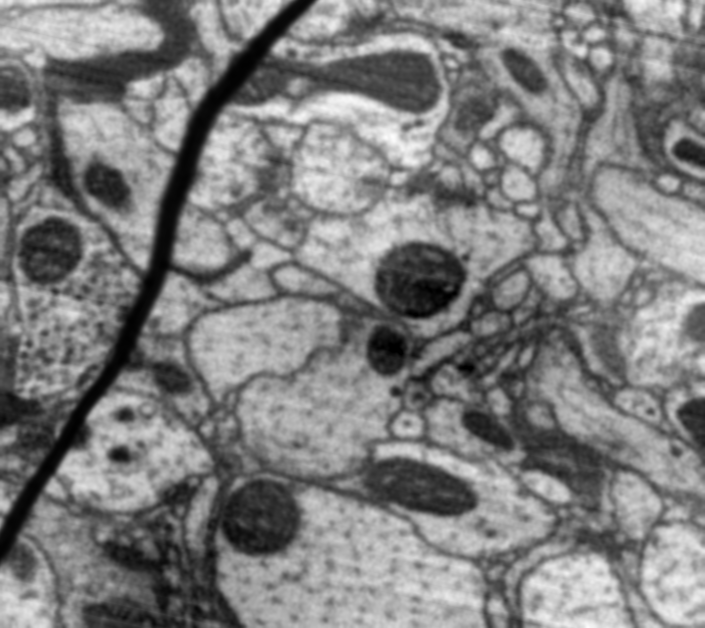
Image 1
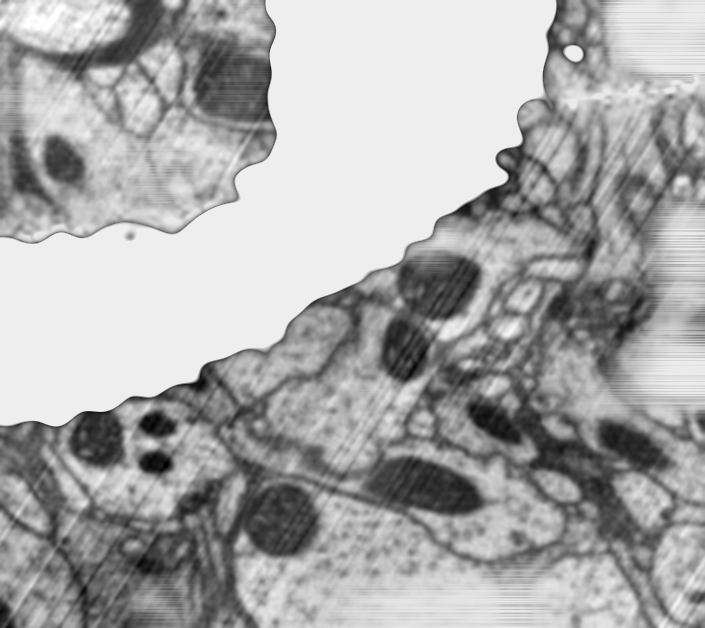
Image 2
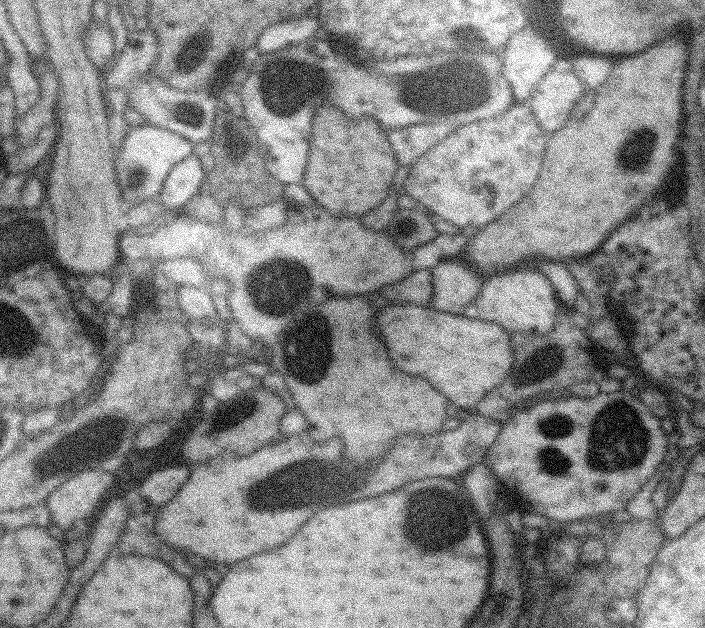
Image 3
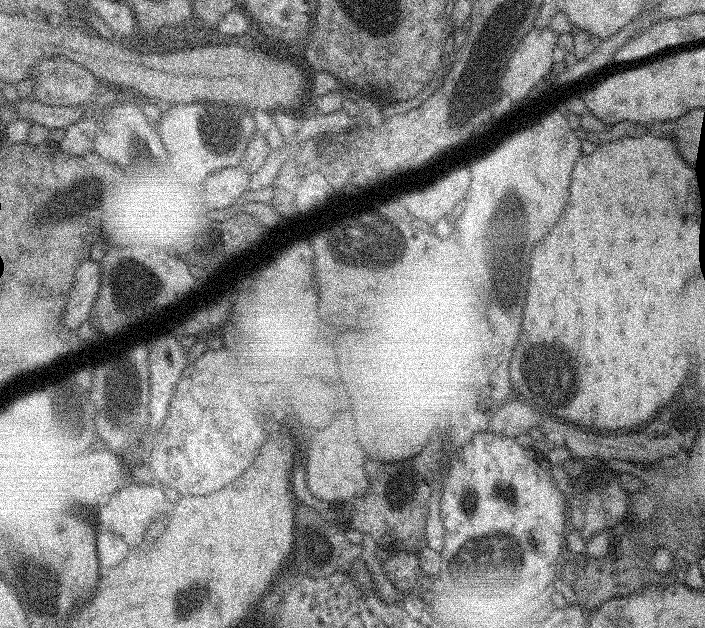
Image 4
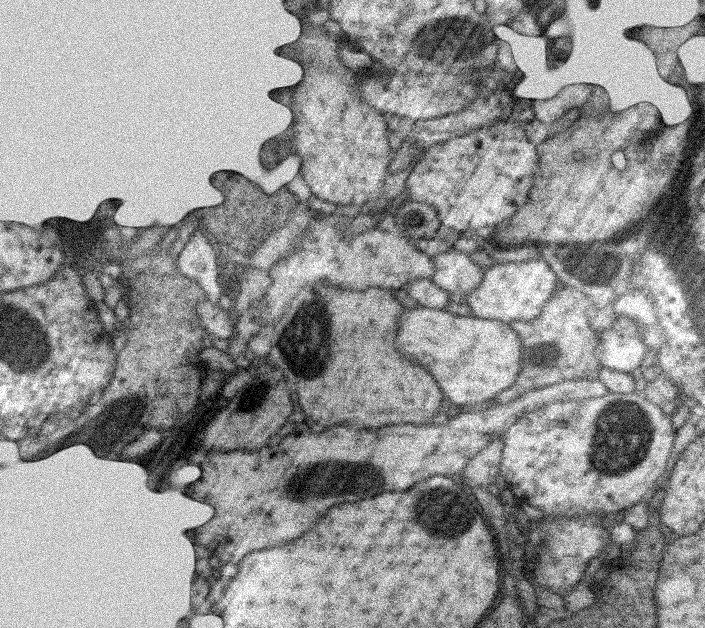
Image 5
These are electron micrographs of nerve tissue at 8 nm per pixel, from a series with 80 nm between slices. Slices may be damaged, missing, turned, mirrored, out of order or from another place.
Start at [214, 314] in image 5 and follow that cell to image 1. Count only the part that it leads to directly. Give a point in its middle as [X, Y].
[507, 295]

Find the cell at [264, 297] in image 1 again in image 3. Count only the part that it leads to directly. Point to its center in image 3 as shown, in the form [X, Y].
[453, 284]

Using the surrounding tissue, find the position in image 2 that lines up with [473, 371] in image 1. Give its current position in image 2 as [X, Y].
[490, 373]

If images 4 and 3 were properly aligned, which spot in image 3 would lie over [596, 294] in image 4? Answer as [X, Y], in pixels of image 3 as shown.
[369, 569]

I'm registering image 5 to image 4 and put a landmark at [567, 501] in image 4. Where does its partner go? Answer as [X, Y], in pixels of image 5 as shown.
[560, 522]

